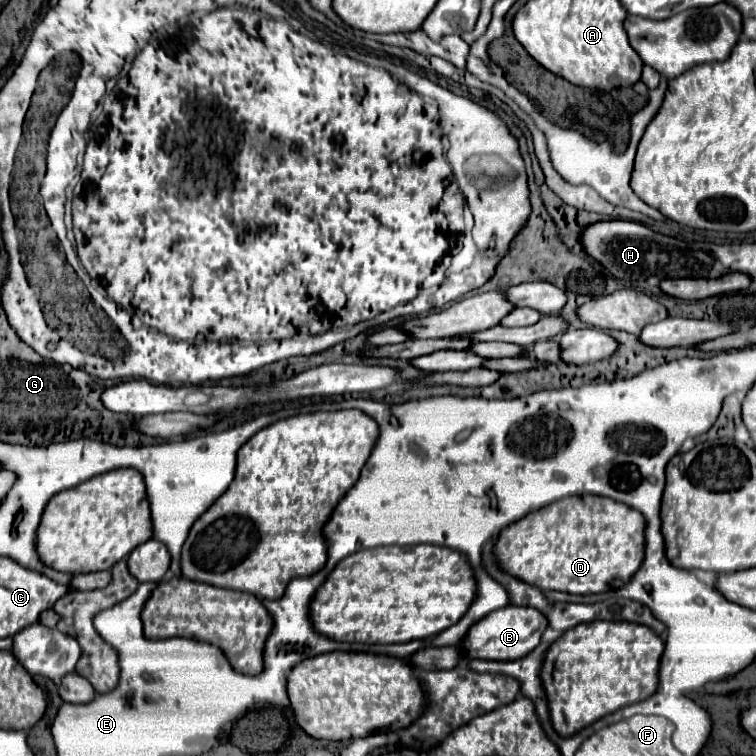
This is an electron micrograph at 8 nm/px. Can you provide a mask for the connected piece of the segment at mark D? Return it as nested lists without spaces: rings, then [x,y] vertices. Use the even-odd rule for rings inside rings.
[[[577,495],[559,499],[511,523],[511,527],[499,533],[497,543],[493,547],[493,555],[505,573],[533,587],[539,587],[541,591],[565,591],[575,595],[605,593],[627,585],[633,573],[639,569],[645,545],[643,533],[645,533],[645,519],[639,511],[631,509],[629,505],[599,495]]]

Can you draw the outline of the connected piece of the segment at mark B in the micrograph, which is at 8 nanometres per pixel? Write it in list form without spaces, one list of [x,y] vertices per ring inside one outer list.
[[[507,605],[483,617],[479,623],[475,623],[475,627],[467,631],[461,647],[463,651],[467,651],[467,659],[515,661],[539,645],[539,639],[545,629],[547,629],[547,619],[537,609]]]

